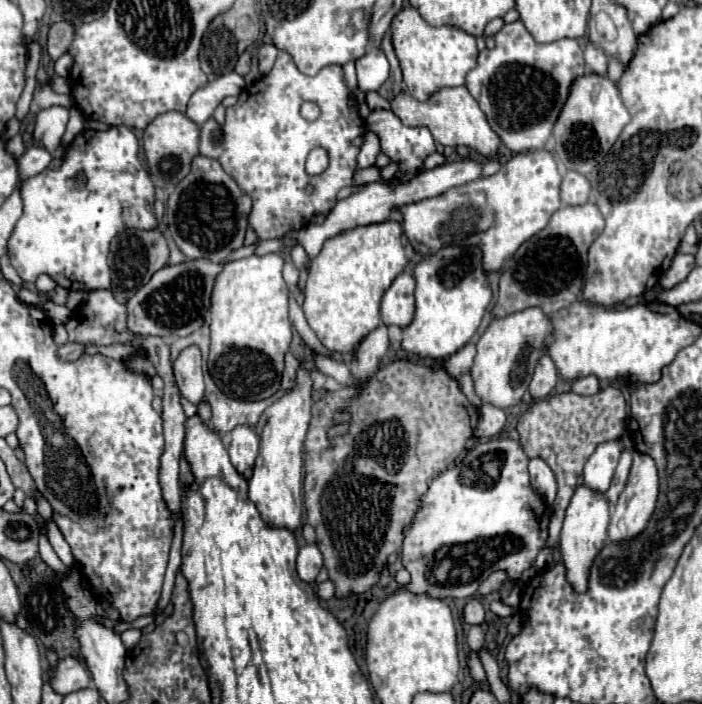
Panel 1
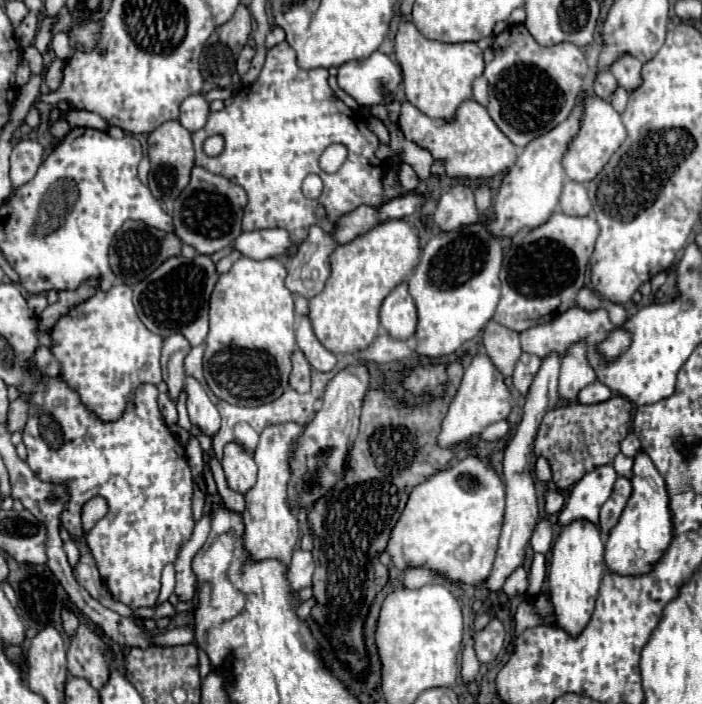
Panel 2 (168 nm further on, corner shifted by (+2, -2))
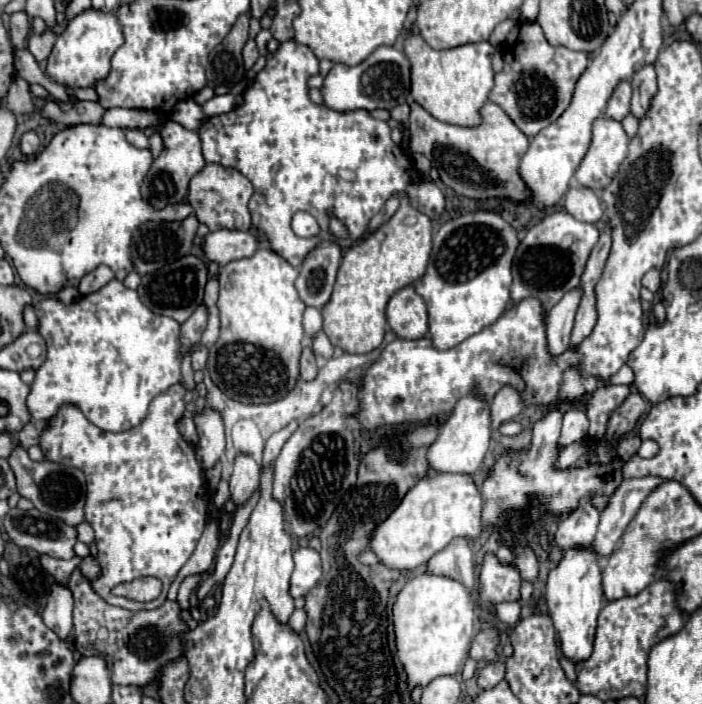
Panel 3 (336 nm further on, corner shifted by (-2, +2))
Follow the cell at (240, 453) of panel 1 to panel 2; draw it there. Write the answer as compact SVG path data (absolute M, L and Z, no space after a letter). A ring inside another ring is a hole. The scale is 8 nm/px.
M231 442L225 446L225 456L221 464L223 464L225 478L231 490L239 494L245 494L247 490L251 490L257 478L257 464L253 460L253 454L249 454L239 444Z

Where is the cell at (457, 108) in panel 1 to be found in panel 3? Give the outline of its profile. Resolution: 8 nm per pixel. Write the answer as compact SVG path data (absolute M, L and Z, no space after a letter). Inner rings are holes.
M411 102L409 114L409 132L411 132L411 150L421 152L429 162L439 170L445 186L453 188L457 194L467 198L485 200L485 198L511 198L525 202L529 206L529 190L519 178L519 160L527 152L527 136L511 122L511 118L493 102L487 102L479 114L481 124L463 128L439 122L417 102Z

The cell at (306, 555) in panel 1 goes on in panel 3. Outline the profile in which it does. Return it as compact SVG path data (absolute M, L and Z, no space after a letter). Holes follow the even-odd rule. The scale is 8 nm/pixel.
M305 546L293 552L293 560L295 570L291 574L291 596L307 596L307 592L313 590L321 578L321 558L315 550Z

